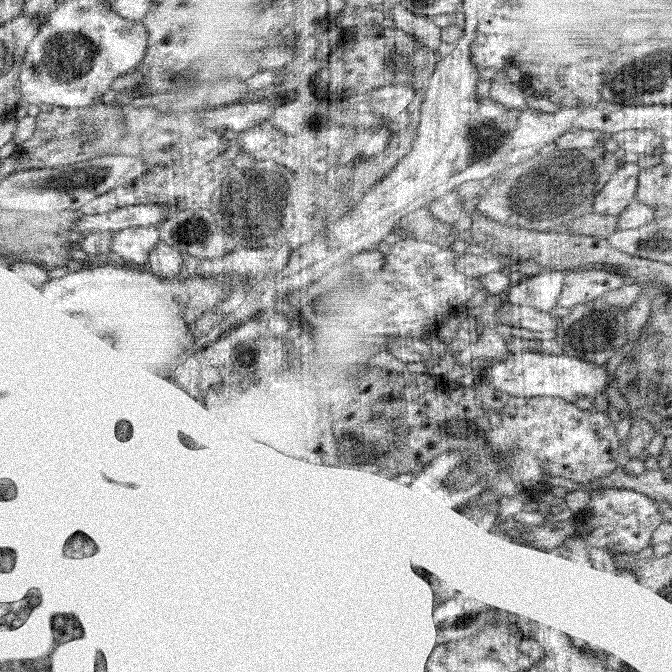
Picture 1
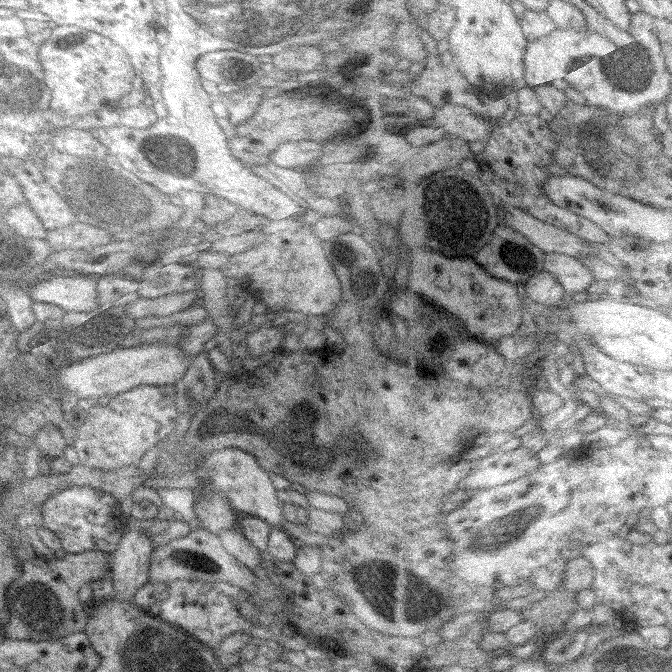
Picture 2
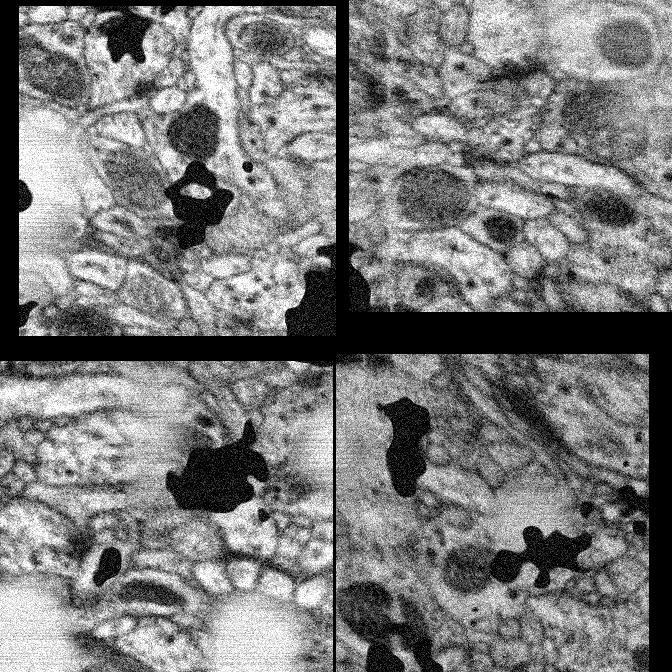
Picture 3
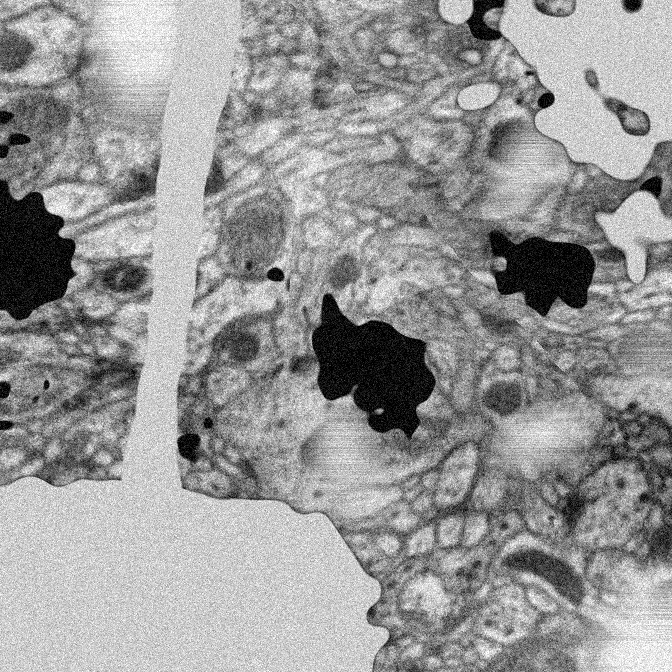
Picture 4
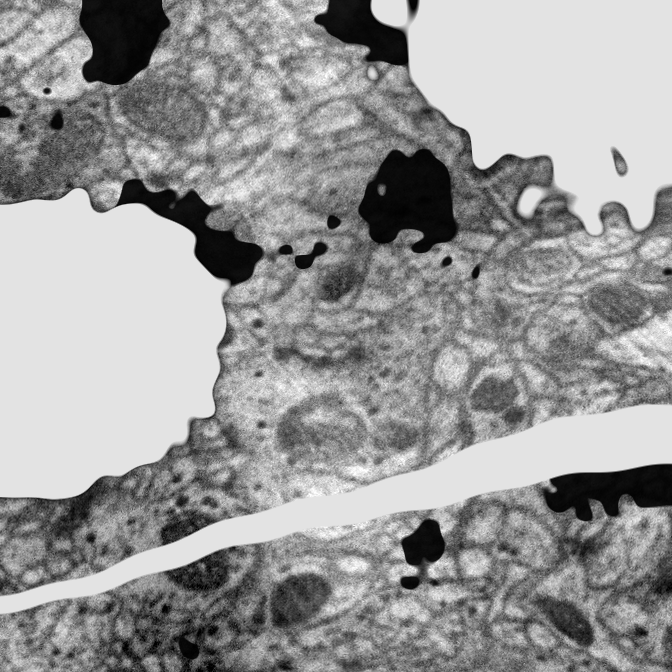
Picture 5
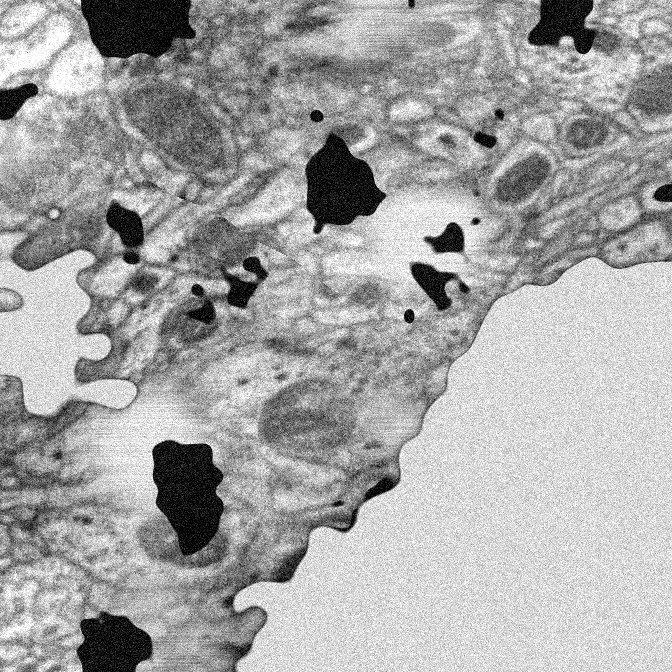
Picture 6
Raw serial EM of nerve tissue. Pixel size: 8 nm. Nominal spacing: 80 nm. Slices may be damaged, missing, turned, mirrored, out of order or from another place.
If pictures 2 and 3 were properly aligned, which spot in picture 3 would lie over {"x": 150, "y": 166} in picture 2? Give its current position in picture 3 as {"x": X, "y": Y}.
{"x": 174, "y": 152}

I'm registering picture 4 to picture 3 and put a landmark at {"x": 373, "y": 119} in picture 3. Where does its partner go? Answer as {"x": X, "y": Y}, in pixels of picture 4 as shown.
{"x": 318, "y": 123}

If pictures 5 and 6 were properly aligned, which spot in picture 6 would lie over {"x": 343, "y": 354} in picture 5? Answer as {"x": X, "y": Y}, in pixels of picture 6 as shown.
{"x": 337, "y": 345}

